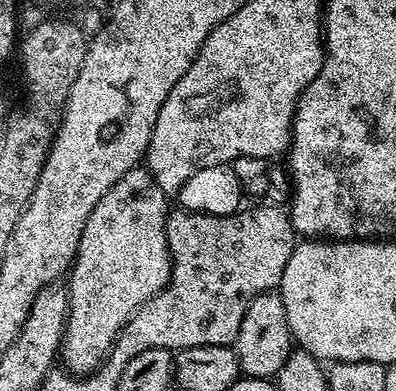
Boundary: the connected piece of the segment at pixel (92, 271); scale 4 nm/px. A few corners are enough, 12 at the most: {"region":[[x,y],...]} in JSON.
{"region":[[132,168],[68,271],[60,363],[98,370],[170,280],[167,192]]}

